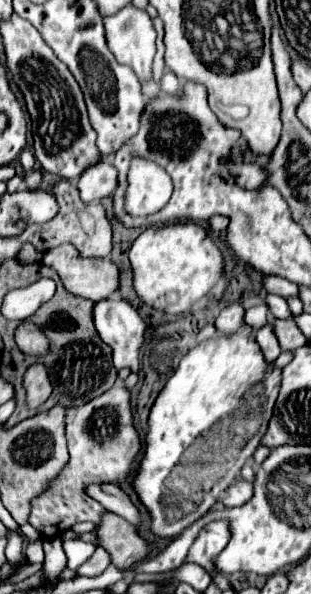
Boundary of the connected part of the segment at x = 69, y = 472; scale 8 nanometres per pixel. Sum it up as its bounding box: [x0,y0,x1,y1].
[30,386,140,536]

